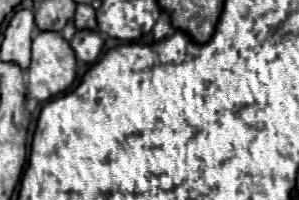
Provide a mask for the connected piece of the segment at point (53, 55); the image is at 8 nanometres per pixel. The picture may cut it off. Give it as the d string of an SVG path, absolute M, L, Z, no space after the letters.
M39 30L33 38L33 58L27 68L29 74L29 96L37 102L49 100L51 96L67 90L75 80L77 70L77 58L71 48L71 44L61 36L61 32L51 30Z

